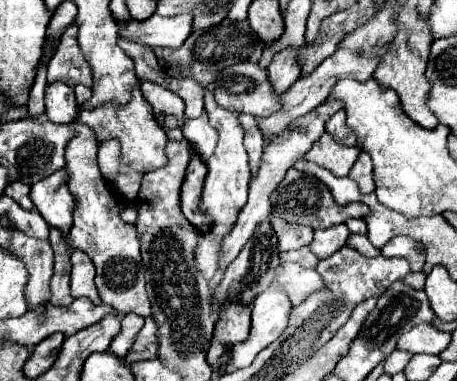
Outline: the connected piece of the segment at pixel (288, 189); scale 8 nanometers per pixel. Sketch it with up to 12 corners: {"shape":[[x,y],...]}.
{"shape":[[289,168],[271,196],[273,216],[311,228],[365,218],[325,184]]}

